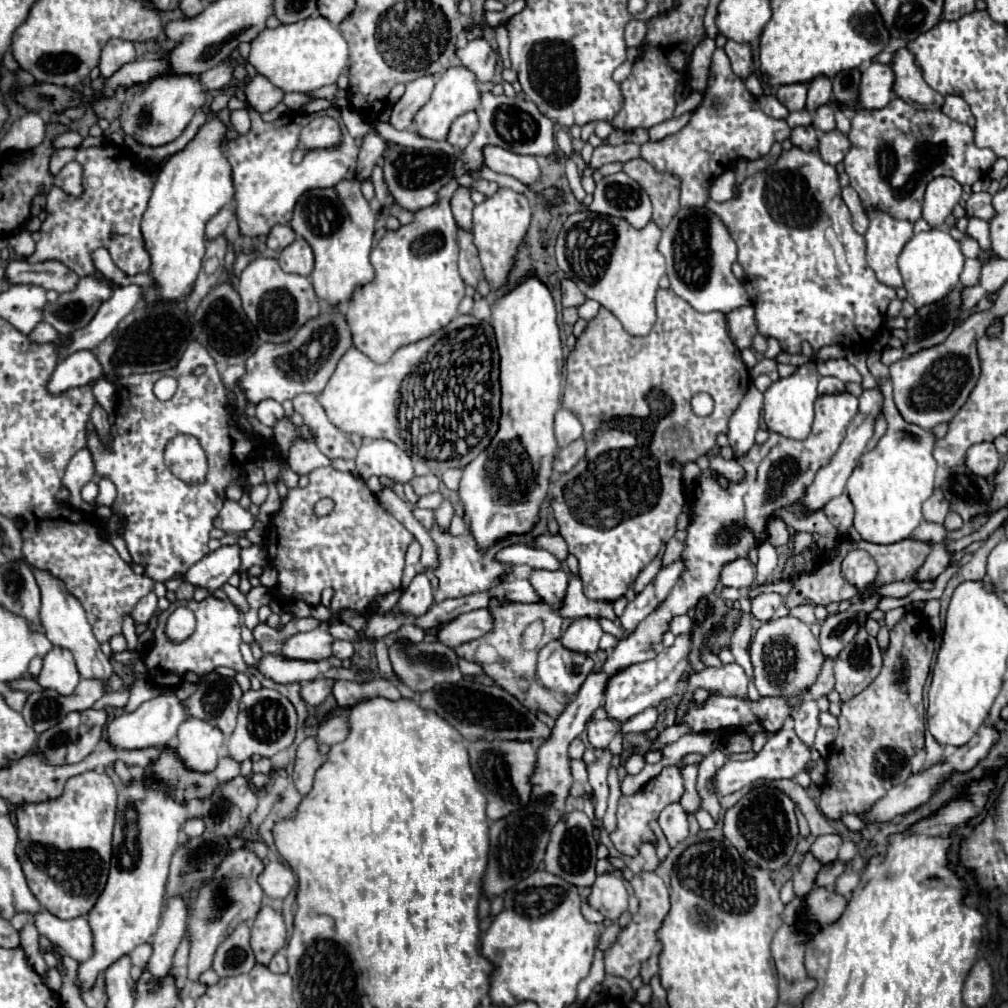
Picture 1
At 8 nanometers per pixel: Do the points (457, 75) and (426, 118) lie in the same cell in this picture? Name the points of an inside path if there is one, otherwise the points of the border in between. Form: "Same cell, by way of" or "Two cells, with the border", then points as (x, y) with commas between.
Same cell, by way of (449, 112)

